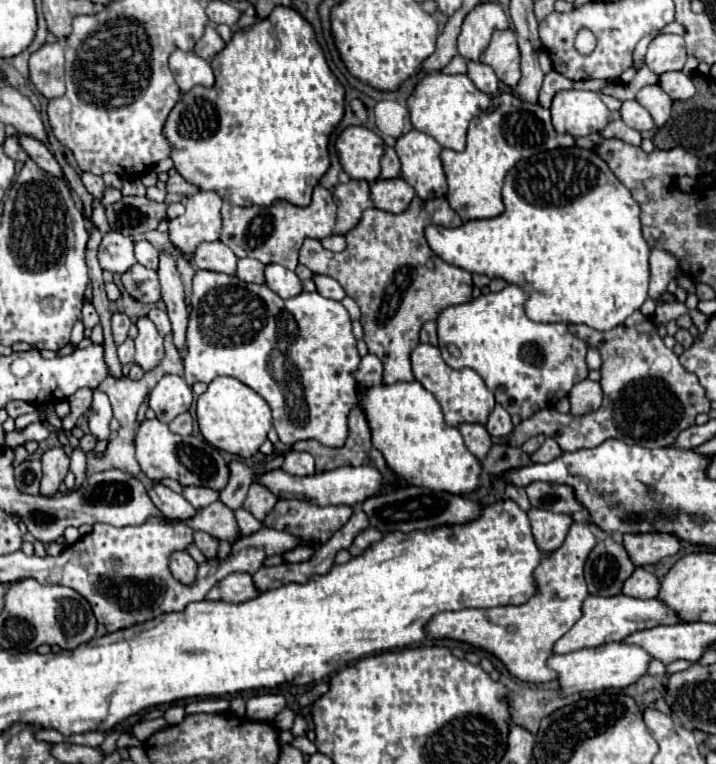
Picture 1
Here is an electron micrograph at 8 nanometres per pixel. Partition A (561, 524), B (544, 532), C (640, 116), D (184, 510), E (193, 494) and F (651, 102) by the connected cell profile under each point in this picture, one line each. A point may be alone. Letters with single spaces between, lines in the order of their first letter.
A B
C
D
E
F

